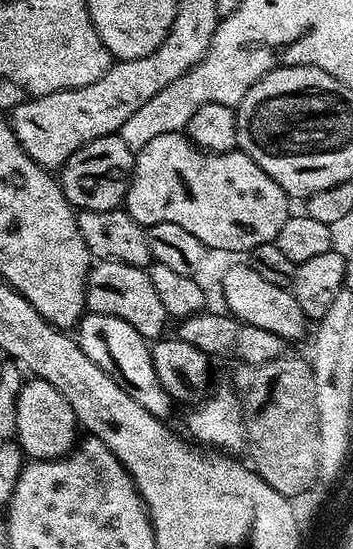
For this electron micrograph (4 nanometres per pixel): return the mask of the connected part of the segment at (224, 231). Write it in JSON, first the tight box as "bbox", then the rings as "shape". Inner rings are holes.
{"bbox":[123,131,290,253],"shape":[[[175,131],[174,133],[162,133],[162,137],[154,137],[154,141],[150,141],[150,145],[146,145],[140,151],[135,152],[135,157],[136,168],[132,170],[128,196],[124,198],[123,206],[126,208],[128,215],[134,217],[134,221],[138,221],[146,229],[159,223],[182,225],[182,229],[186,229],[189,233],[194,233],[194,237],[198,237],[198,241],[202,241],[204,246],[212,251],[214,249],[216,251],[241,251],[241,253],[247,253],[254,249],[254,245],[273,242],[278,237],[278,229],[282,229],[282,225],[288,220],[290,214],[290,208],[288,208],[288,203],[290,203],[289,195],[244,151],[239,149],[218,152],[204,151],[200,147],[195,147],[187,134]]]}

